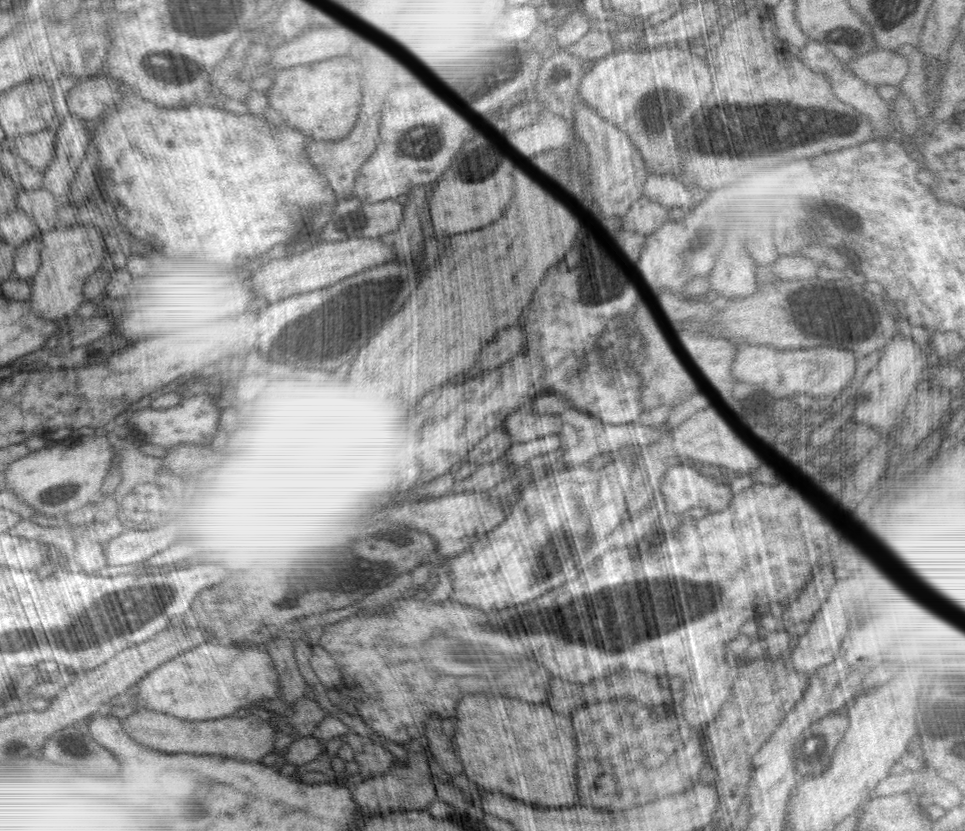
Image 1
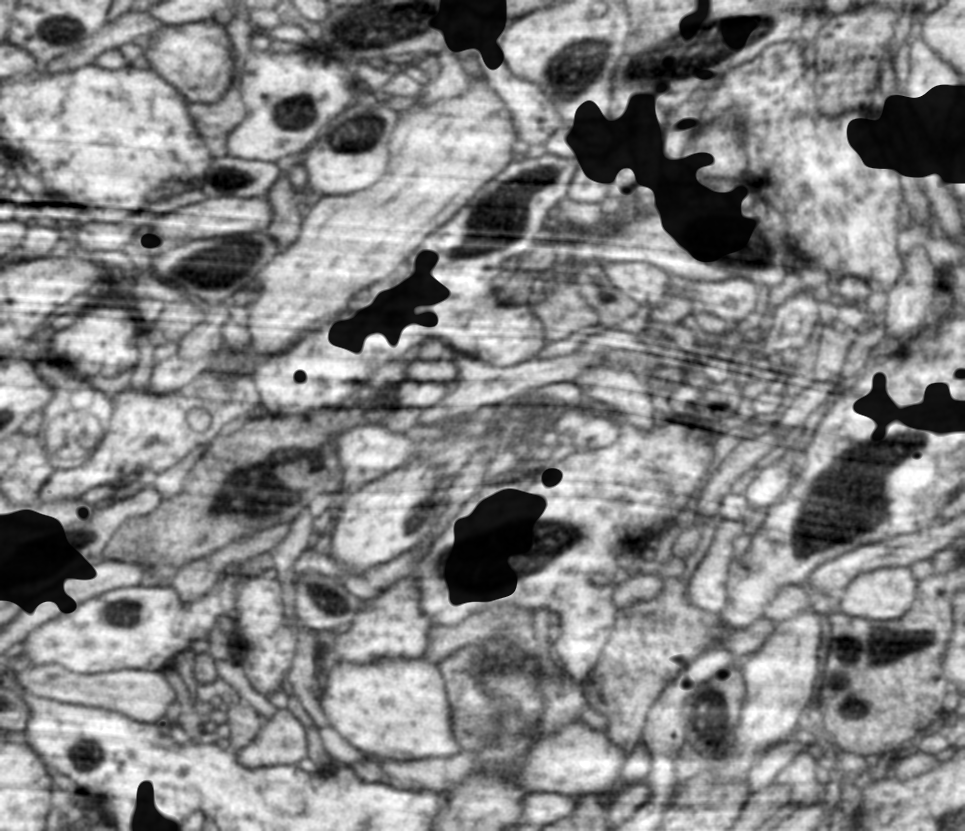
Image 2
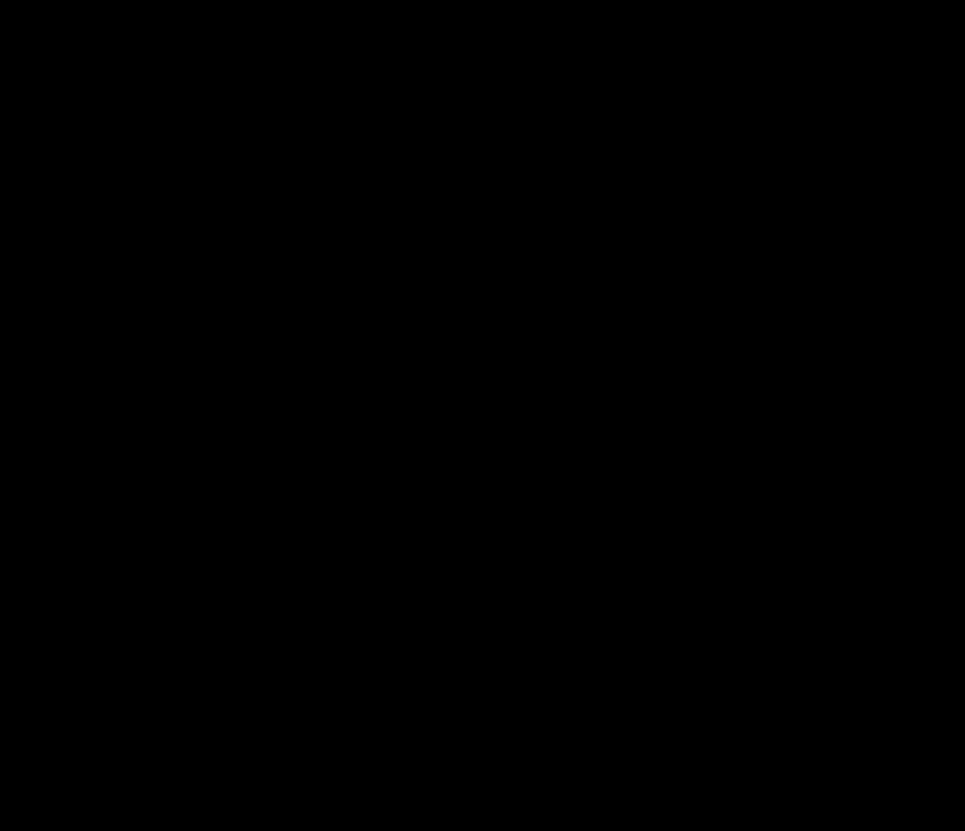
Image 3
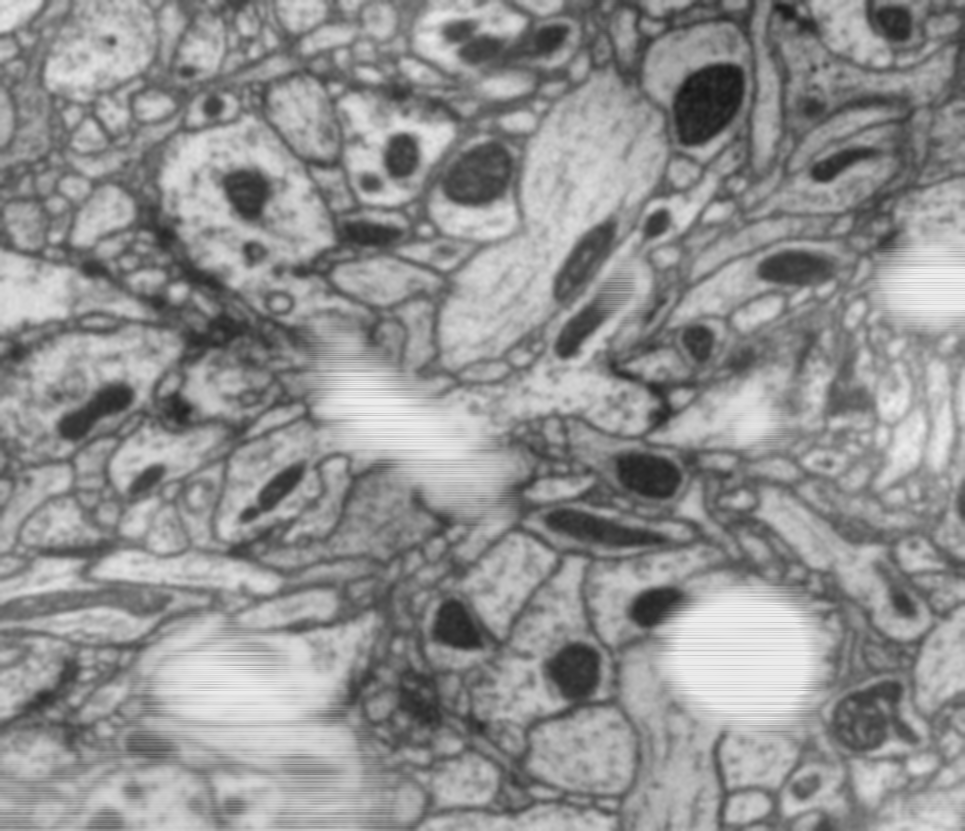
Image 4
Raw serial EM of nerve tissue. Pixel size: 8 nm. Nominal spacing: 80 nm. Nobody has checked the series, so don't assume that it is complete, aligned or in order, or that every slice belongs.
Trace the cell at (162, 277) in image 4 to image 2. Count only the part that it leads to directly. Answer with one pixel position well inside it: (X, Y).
(1, 238)

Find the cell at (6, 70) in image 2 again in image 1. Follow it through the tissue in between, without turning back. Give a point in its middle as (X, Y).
(91, 96)

